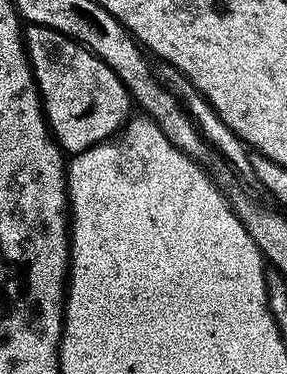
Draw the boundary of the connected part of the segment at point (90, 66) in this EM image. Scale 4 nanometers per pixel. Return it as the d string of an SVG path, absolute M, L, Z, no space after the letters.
M30 24L27 27L24 30L26 56L53 141L73 156L111 139L116 130L121 131L131 117L132 99L120 76L91 50L85 50L65 34L58 34L47 26Z

